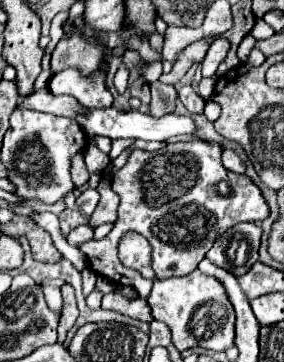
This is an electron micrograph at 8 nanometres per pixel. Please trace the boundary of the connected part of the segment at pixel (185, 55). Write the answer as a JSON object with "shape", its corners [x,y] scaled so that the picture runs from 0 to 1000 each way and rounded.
{"shape":[[[718,105],[718,110],[697,110],[697,116],[669,122],[662,133],[648,133],[648,138],[627,149],[627,166],[620,166],[606,199],[570,204],[563,227],[577,227],[577,232],[620,232],[620,227],[634,227],[641,210],[669,193],[676,177],[711,171],[711,160],[725,155],[725,138],[732,138],[732,127],[746,122],[746,110],[754,110],[754,105]]]}

